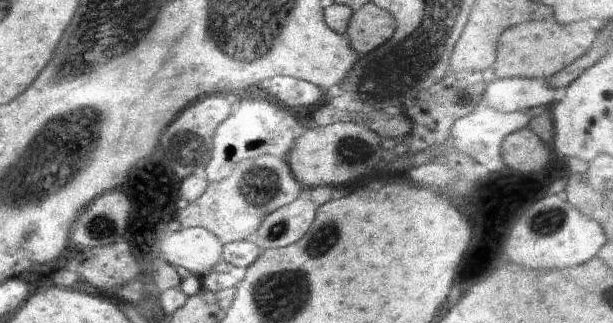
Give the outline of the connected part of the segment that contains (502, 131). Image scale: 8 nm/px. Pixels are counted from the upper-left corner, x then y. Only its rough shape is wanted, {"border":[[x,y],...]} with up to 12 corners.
{"border":[[481,103],[454,122],[453,150],[504,168],[498,146],[526,126],[516,112]]}

